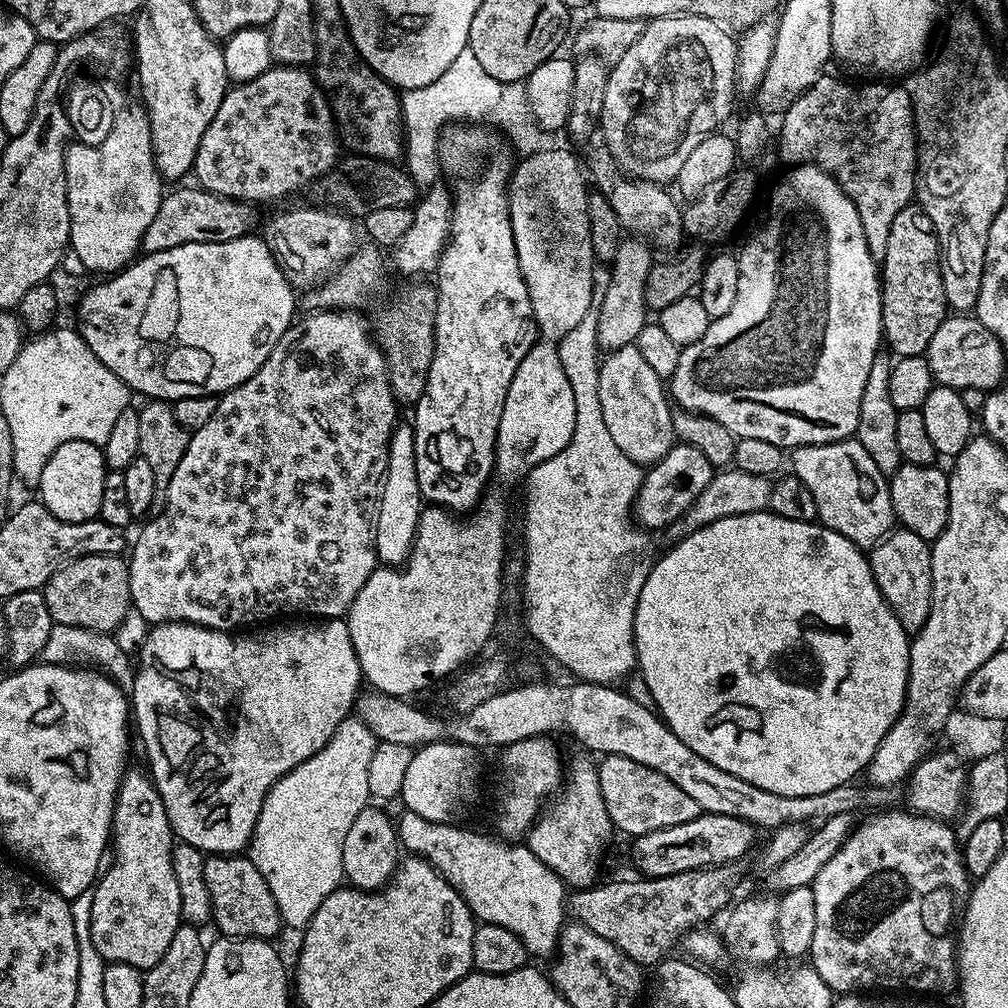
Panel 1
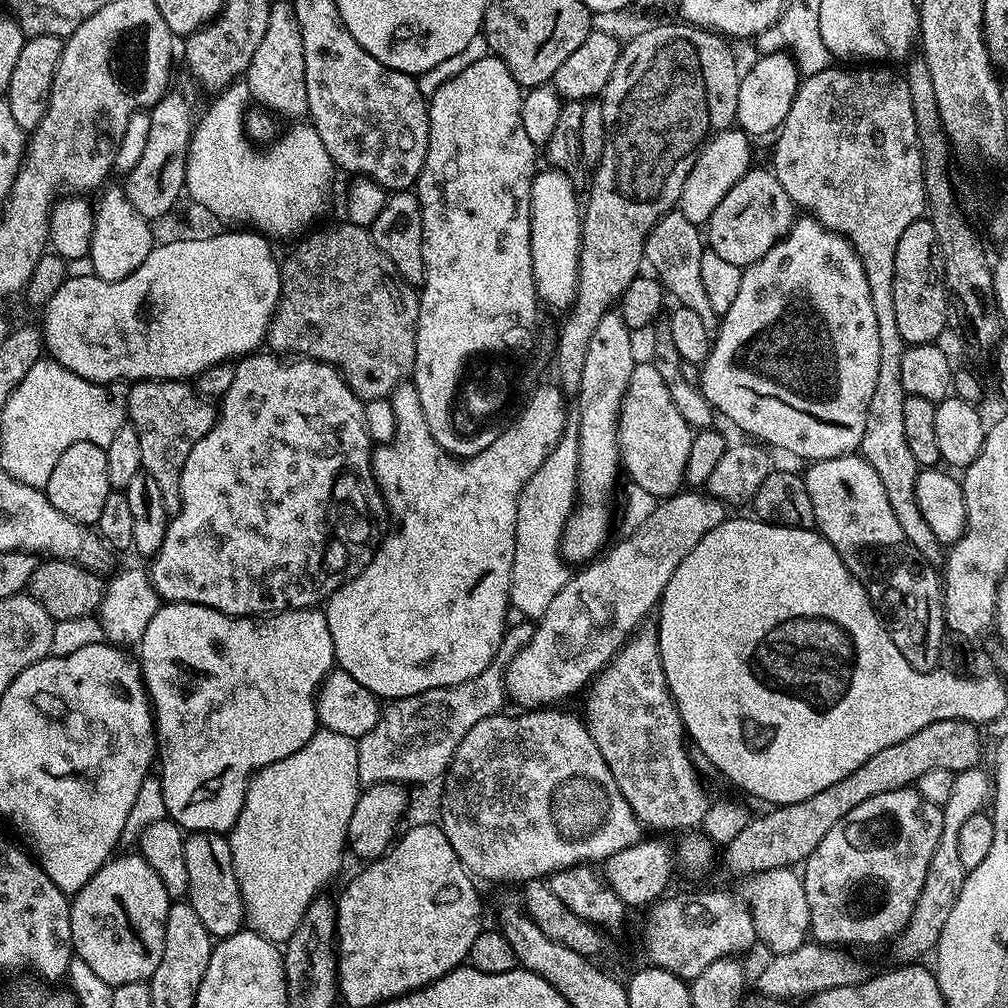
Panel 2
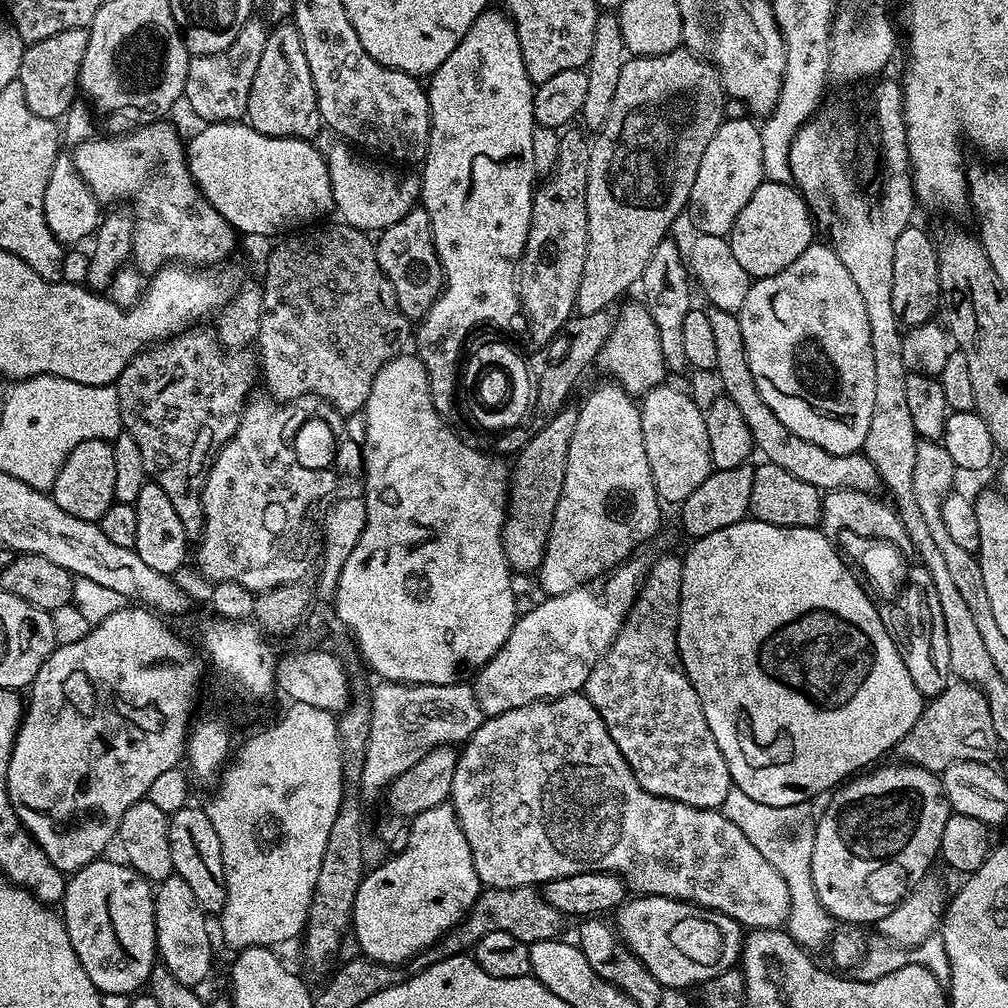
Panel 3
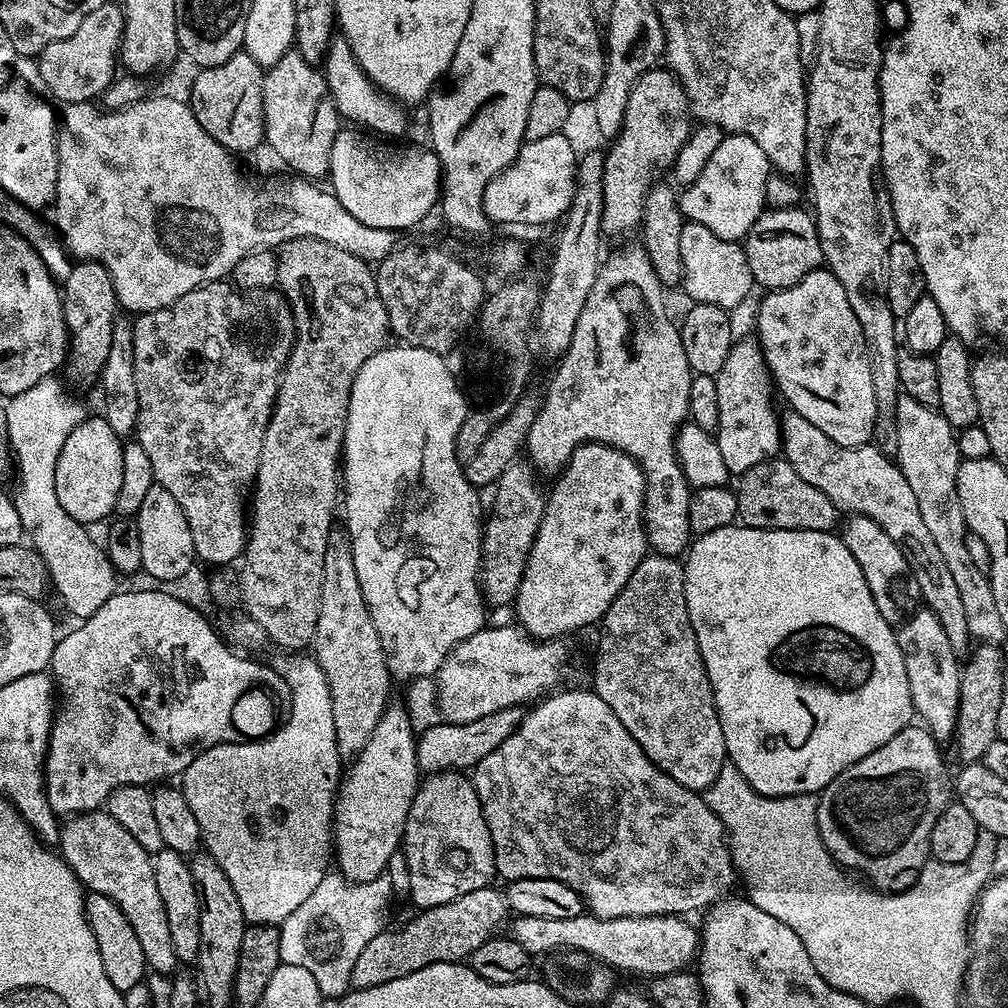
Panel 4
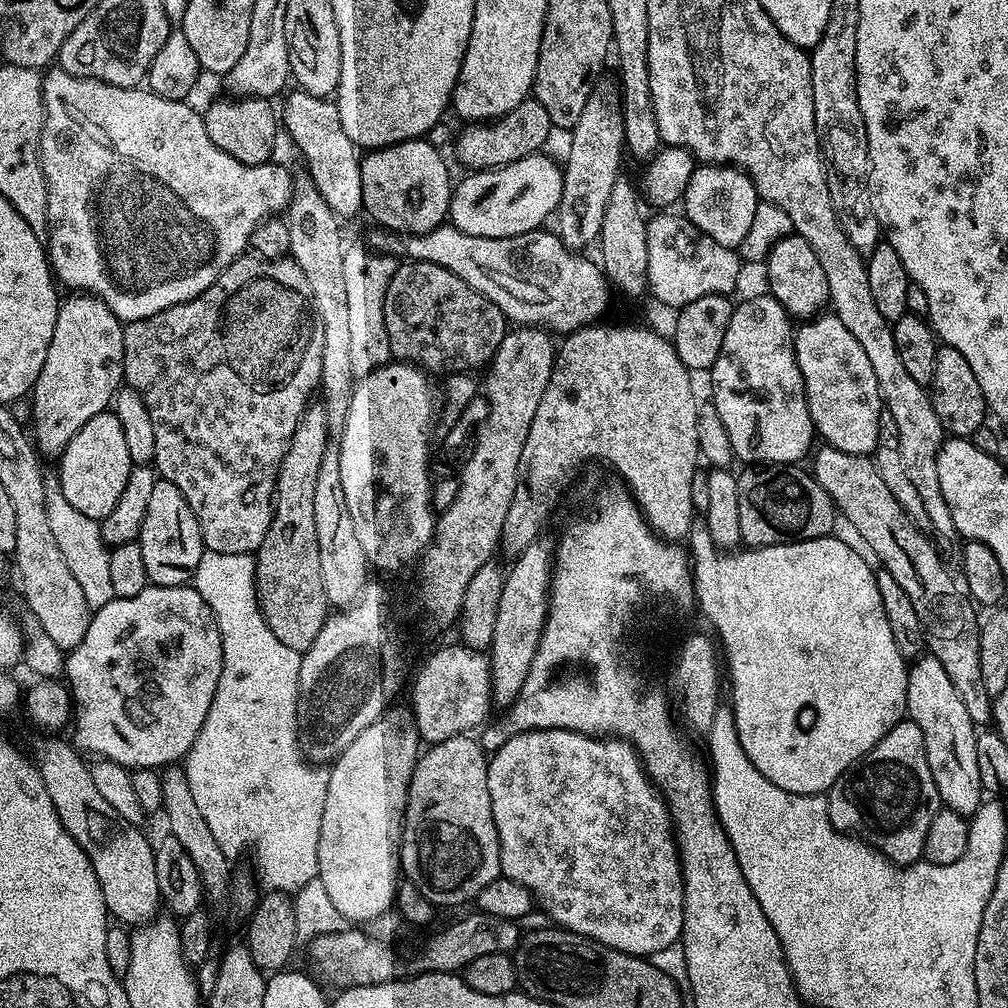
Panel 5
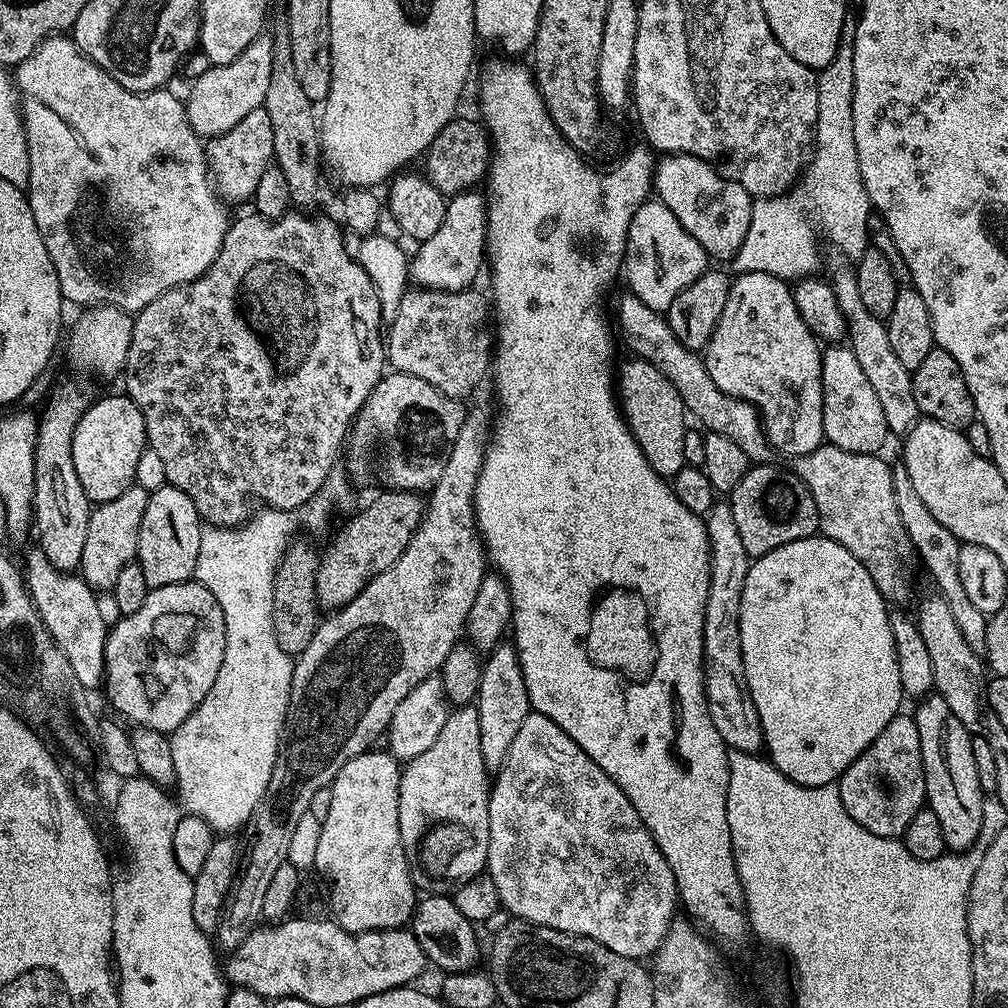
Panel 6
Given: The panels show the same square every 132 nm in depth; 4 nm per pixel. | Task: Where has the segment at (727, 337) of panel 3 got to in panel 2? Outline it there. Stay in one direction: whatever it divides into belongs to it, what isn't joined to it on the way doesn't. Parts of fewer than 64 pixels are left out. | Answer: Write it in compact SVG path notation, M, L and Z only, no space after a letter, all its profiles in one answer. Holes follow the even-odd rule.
M679 210L667 212L650 230L644 243L644 259L647 267L654 273L657 280L664 285L667 295L676 299L675 303L686 310L694 310L706 330L715 333L720 327L721 317L710 304L706 294L706 286L702 283L702 254L706 251L702 232L697 225L690 222Z

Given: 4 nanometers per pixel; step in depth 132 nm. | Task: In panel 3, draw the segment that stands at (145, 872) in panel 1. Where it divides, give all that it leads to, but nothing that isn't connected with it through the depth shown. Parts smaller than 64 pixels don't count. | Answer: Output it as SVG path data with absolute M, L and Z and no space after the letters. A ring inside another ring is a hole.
M101 858L91 860L76 872L67 877L62 901L62 915L66 934L70 934L70 946L74 946L74 954L78 954L78 962L82 962L82 970L90 977L90 982L105 997L128 998L139 993L140 988L149 983L152 970L157 967L156 923L154 922L154 888L142 874L119 859Z

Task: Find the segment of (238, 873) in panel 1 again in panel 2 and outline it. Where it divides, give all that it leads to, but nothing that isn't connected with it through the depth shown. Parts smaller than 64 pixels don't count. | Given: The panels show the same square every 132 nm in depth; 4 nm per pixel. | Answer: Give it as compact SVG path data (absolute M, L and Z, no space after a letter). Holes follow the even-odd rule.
M189 832L184 837L186 874L190 877L186 902L198 914L202 926L214 938L223 938L241 931L246 924L244 899L234 874L232 848L227 835L219 832Z

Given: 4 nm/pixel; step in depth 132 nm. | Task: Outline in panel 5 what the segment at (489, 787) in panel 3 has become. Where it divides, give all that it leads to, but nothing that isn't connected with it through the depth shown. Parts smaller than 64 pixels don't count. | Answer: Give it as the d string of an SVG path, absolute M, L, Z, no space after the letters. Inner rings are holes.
M536 728L533 732L519 732L517 736L505 742L498 751L491 753L488 762L488 785L490 786L490 806L492 807L492 817L494 826L498 830L498 842L500 843L500 870L506 877L530 890L533 894L535 903L549 916L553 925L559 926L570 932L577 932L580 936L589 936L591 940L597 940L600 944L610 946L619 952L625 952L631 956L642 956L645 958L655 957L655 952L664 952L672 943L681 939L684 931L684 875L680 869L680 849L676 847L676 837L674 835L674 825L672 823L672 813L663 795L658 791L655 784L648 778L644 766L640 762L640 753L632 747L626 740L619 738L597 738L587 736L581 732L571 732L565 728Z

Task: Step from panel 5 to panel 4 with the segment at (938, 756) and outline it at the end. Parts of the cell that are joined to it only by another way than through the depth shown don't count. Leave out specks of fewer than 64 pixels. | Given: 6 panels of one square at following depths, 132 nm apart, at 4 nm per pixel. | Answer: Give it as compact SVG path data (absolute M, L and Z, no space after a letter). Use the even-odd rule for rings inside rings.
M921 607L919 611L913 616L911 613L895 629L896 641L902 650L902 662L906 666L906 678L910 682L910 698L915 715L937 741L944 742L956 730L962 664L958 653L950 646L950 642L946 642L946 632L942 630L942 624L938 622L936 615L926 607Z

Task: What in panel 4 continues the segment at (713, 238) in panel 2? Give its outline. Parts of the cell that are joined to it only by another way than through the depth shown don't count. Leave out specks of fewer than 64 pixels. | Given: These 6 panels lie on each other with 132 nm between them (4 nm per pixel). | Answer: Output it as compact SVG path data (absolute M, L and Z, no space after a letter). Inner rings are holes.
M800 206L791 208L768 208L761 212L760 217L750 226L747 236L742 241L742 247L746 254L746 262L750 262L750 274L757 285L764 290L789 288L798 283L806 274L824 264L824 255L820 245L820 235L816 232L816 222L811 211L803 212Z

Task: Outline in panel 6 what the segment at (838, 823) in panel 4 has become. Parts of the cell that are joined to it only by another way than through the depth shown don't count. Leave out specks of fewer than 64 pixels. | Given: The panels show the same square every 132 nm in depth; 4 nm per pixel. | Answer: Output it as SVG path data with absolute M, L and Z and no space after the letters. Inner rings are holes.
M911 715L895 716L874 738L874 742L855 760L839 778L842 806L870 834L903 837L910 818L925 807L924 767L922 766L922 742L918 738L918 726Z

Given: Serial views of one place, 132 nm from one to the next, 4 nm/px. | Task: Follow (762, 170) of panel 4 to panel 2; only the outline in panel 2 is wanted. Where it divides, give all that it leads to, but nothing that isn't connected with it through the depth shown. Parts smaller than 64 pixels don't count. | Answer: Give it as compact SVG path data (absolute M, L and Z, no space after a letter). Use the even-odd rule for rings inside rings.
M725 130L717 132L705 144L704 149L698 154L690 174L686 174L686 186L682 186L682 194L678 210L690 222L697 226L707 225L710 214L714 214L718 202L730 194L730 186L738 182L753 167L752 148L748 145L750 136L741 130Z

